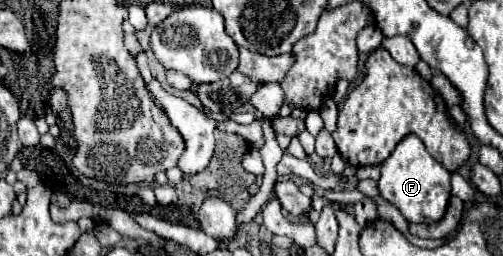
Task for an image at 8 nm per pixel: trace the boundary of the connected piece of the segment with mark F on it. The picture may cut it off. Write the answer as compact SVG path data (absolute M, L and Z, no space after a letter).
M408 133L392 151L392 155L380 165L380 181L378 181L378 189L380 195L384 199L388 199L390 203L394 203L402 215L410 221L410 223L432 223L432 221L440 221L440 217L444 217L444 209L448 207L448 197L450 197L450 173L448 169L444 169L424 147L422 139L414 133Z

